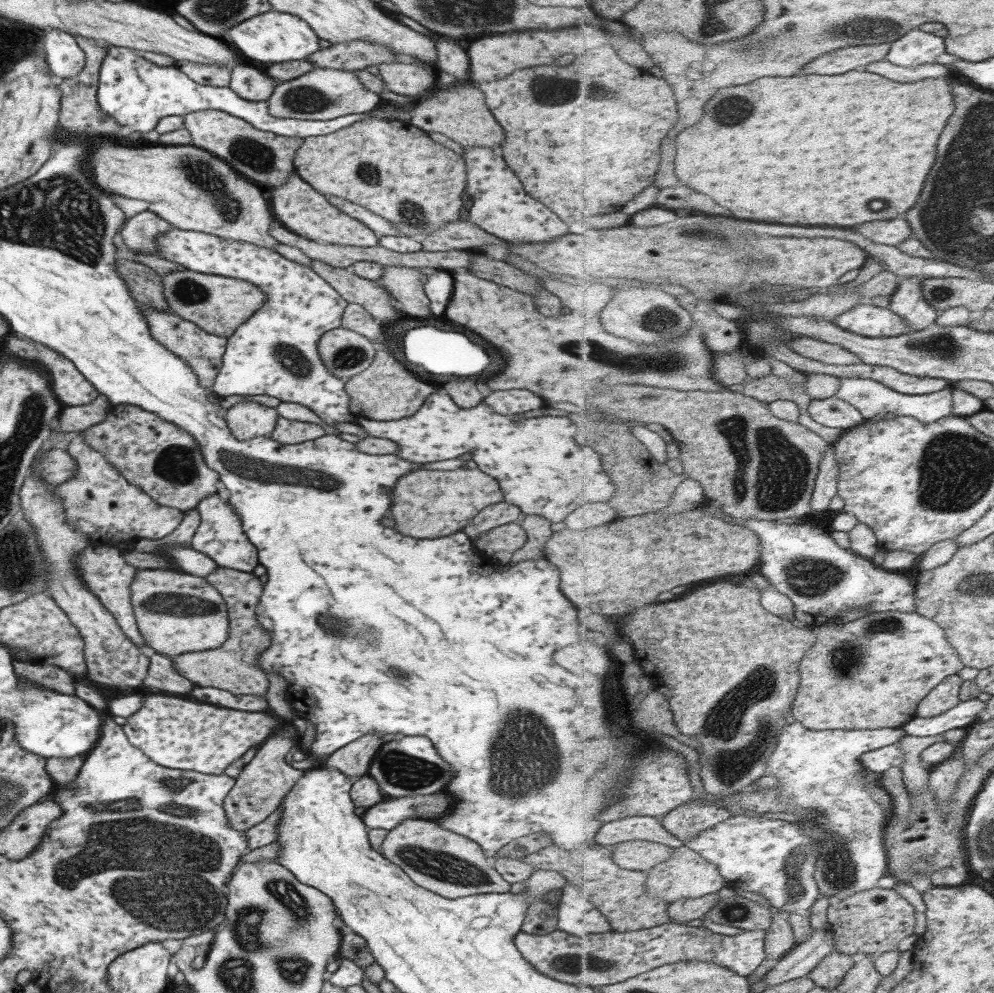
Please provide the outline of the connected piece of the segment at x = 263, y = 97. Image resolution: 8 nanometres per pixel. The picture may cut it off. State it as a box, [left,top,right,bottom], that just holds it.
[229,64,275,101]

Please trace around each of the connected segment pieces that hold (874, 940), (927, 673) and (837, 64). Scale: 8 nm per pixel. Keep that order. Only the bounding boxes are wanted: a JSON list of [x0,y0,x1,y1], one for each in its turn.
[[828,887,915,960],[792,612,965,730],[807,43,892,74]]

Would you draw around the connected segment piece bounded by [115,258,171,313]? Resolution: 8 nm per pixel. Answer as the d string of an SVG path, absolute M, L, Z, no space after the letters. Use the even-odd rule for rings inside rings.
M117 258L115 273L127 285L130 295L138 305L171 313L163 296L162 279L153 269L140 263Z

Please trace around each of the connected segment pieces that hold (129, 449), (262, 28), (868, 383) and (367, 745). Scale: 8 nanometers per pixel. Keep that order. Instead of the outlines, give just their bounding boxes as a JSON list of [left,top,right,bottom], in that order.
[[79,403,219,511],[221,10,320,64],[836,378,954,423],[323,733,382,780]]

